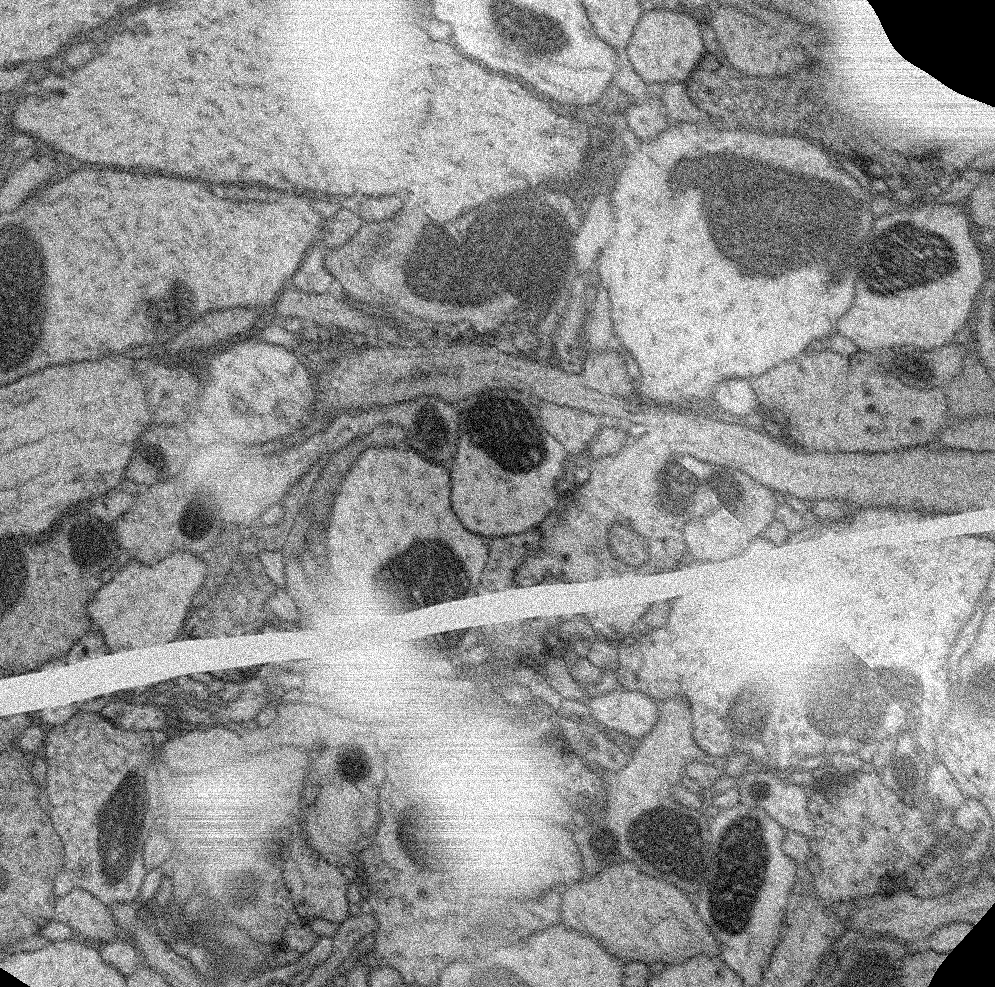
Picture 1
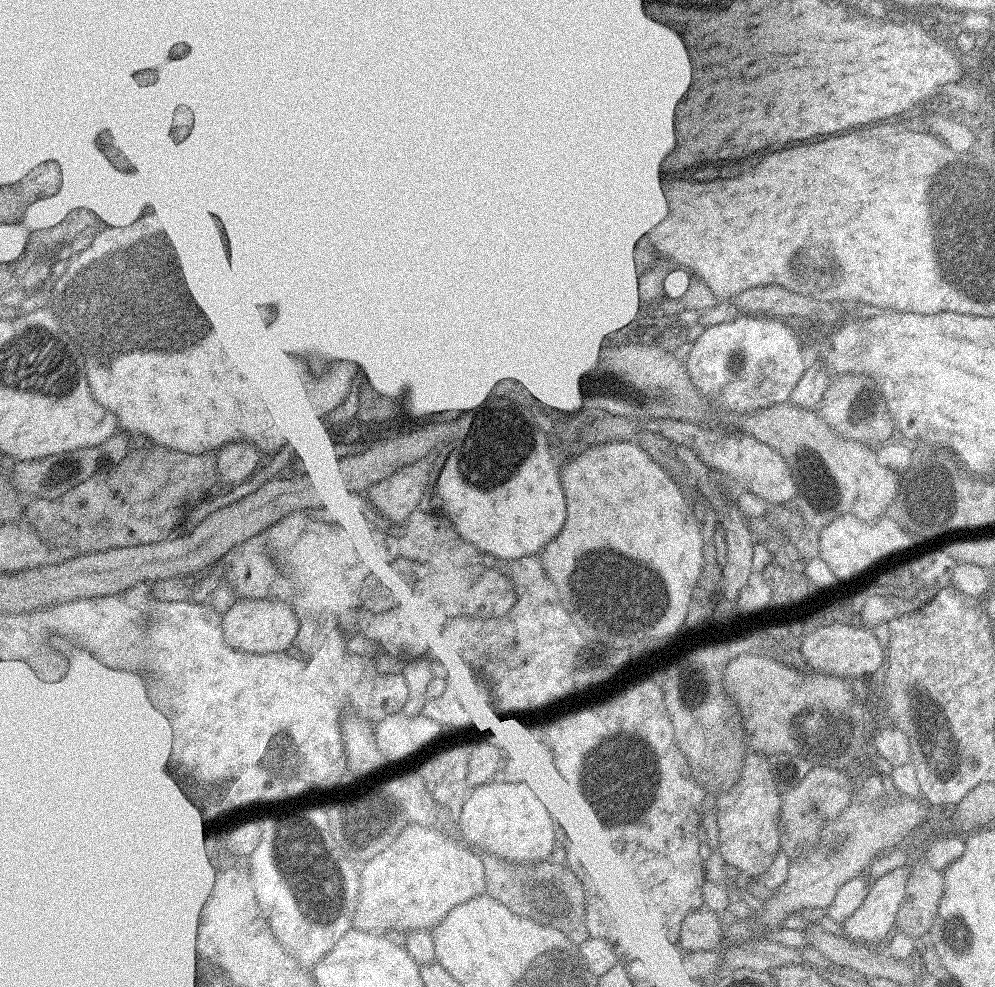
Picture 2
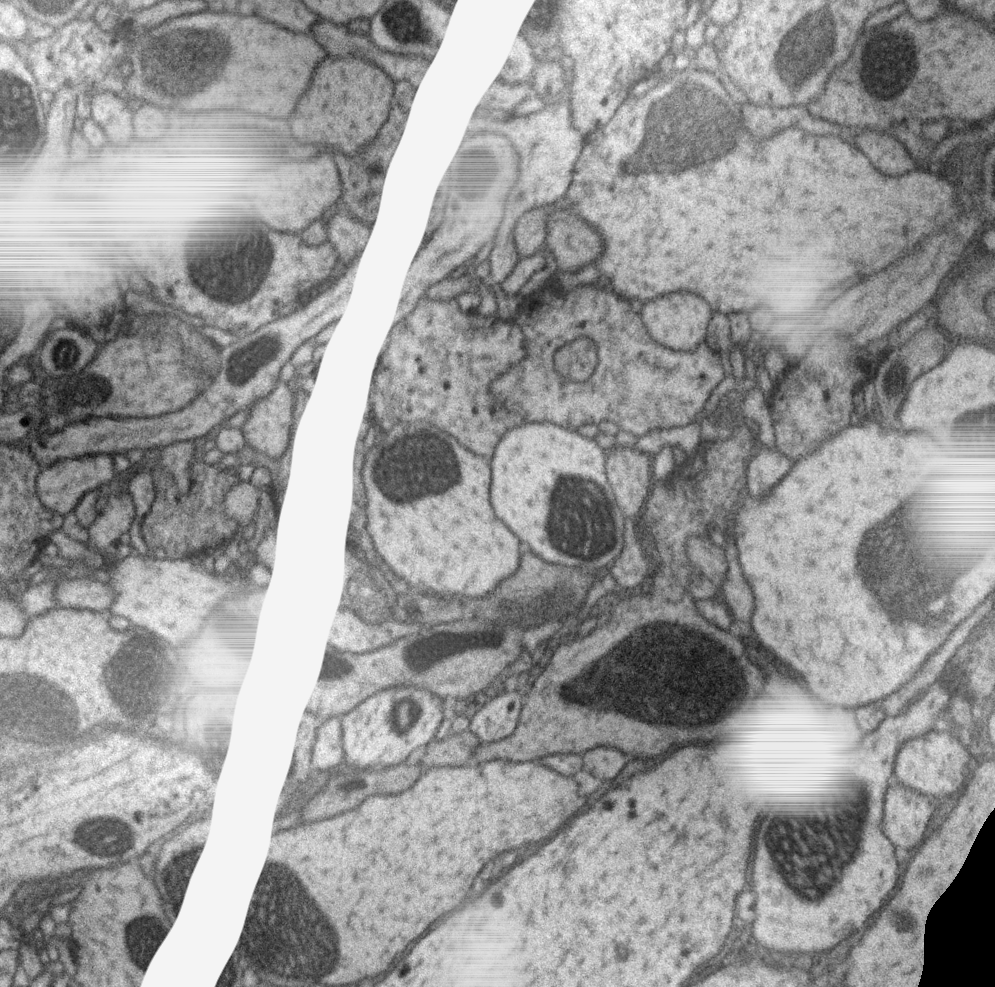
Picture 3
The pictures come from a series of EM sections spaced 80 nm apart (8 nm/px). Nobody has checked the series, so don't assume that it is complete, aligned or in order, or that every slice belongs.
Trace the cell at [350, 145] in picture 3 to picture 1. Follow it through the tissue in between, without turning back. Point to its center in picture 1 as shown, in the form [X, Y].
[634, 915]

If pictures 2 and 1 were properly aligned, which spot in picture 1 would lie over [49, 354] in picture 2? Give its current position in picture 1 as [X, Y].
[892, 248]

